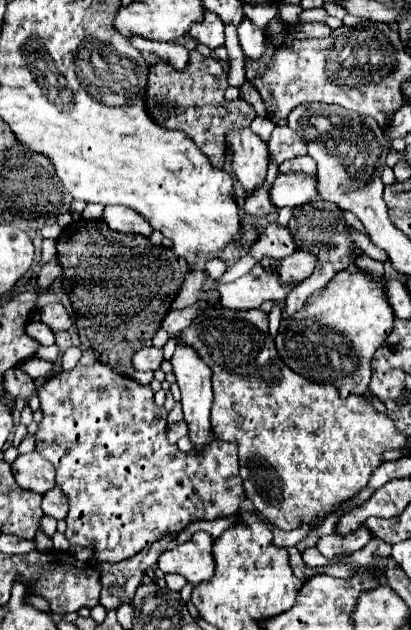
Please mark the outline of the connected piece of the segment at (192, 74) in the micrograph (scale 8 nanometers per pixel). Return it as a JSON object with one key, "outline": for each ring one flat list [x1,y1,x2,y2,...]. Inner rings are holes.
{"outline":[[197,50,189,52,189,62,185,70,175,70,167,62,157,62,149,70,147,108,151,116,155,116,155,120,159,120,159,124,163,124,165,128,181,128,209,158,213,168,223,168,225,164,225,132,237,124,241,126,241,122,251,124,251,120,255,118,253,106,245,100,225,100,225,88,227,74,221,64,211,56,201,56]]}

